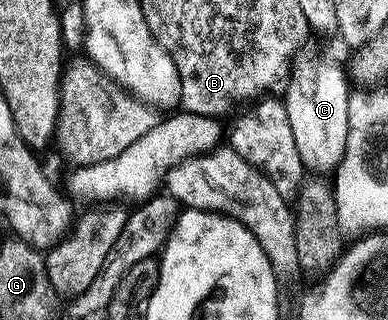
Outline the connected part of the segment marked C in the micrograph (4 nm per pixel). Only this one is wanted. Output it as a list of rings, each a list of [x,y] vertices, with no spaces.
[[[321,64],[296,76],[284,93],[283,103],[291,122],[291,134],[295,134],[299,158],[303,158],[310,173],[336,173],[347,146],[347,102],[351,84],[346,69],[342,65],[340,68],[337,64]]]

